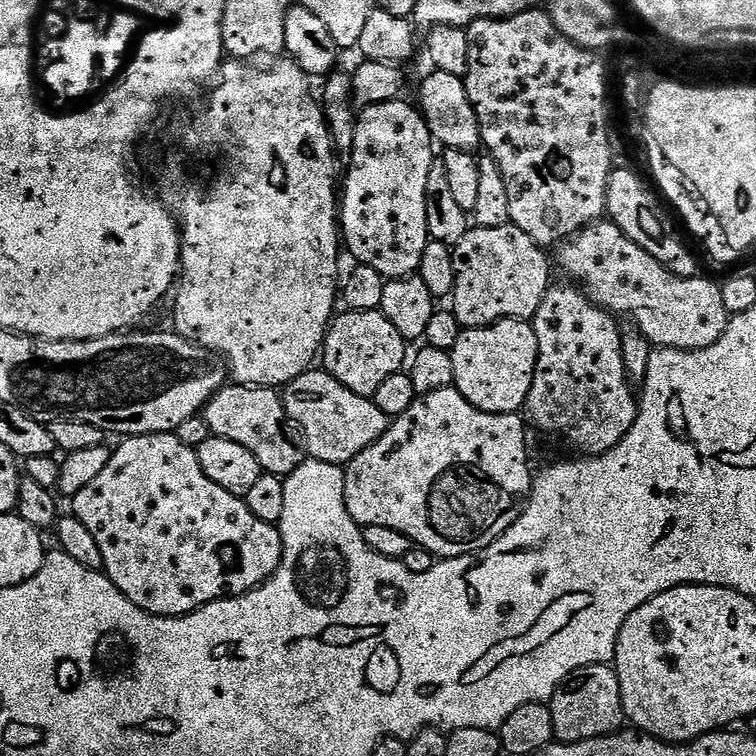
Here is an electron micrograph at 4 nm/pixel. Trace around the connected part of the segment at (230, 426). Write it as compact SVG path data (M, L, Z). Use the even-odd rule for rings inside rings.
M229 383L212 395L202 415L213 436L230 438L230 442L246 446L269 476L286 477L298 470L306 458L304 436L299 425L288 417L283 395L277 389Z

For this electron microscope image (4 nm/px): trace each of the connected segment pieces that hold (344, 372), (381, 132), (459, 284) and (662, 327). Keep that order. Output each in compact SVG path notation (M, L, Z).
M341 311L328 325L328 335L322 349L323 371L337 379L354 394L371 397L390 378L390 374L401 371L406 364L404 348L406 342L398 330L390 323L383 312Z
M404 98L375 104L359 113L354 134L354 146L350 153L352 169L342 180L342 199L338 204L338 223L342 244L352 251L356 264L365 264L385 278L411 276L419 273L422 250L426 250L428 227L426 226L426 178L430 178L430 166L434 159L434 141L428 124L419 107L410 105Z
M511 222L504 224L500 228L478 228L473 227L464 235L462 242L458 242L452 248L452 257L454 258L454 270L456 271L456 281L454 290L450 297L450 311L456 316L461 329L465 328L484 328L487 324L497 324L499 320L526 320L531 321L536 315L538 306L542 306L542 298L548 293L550 281L548 281L548 260L544 257L545 249L532 241L530 234L522 234Z
M601 218L595 224L587 224L581 232L575 232L559 245L560 268L571 278L588 297L599 304L601 308L620 316L632 316L631 323L636 331L648 339L648 343L656 348L682 348L691 350L705 348L728 329L730 314L722 302L722 290L717 281L703 280L700 274L695 276L675 276L662 262L656 258L650 258L638 242L630 242L622 230L607 218Z

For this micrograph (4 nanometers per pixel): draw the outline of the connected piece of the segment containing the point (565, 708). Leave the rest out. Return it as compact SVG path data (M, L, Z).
M607 664L579 668L552 695L550 707L554 722L554 737L562 744L611 736L621 731L626 720L615 667Z

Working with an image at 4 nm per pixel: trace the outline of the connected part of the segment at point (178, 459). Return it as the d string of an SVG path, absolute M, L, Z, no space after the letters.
M171 432L149 436L129 436L112 448L110 462L82 489L71 497L71 511L94 534L102 550L102 569L114 586L151 616L189 616L215 600L241 596L251 588L272 579L282 558L282 542L277 525L262 522L250 514L241 497L222 490L202 470L196 449L178 442Z

